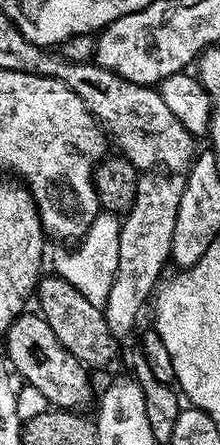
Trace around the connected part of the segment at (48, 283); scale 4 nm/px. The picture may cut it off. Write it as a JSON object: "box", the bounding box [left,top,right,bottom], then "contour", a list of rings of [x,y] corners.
{"box":[34,273,122,367],"contour":[[[55,273],[45,274],[36,285],[34,299],[35,302],[40,302],[38,313],[44,318],[46,325],[54,329],[54,337],[58,337],[58,341],[62,341],[62,345],[70,353],[74,353],[74,357],[78,357],[78,361],[85,367],[108,367],[112,362],[117,362],[122,347],[108,334],[103,310],[90,305],[90,301],[86,301],[86,297],[82,297],[82,293],[78,293],[78,289],[70,285],[70,281]]]}

